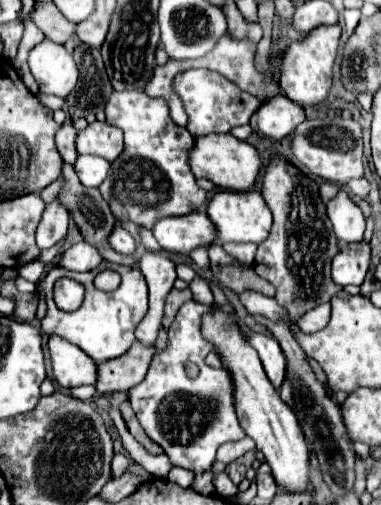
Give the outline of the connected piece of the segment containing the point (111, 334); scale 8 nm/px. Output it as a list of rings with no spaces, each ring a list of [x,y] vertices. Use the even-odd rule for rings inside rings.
[[[102,262],[98,268],[84,272],[84,274],[74,274],[74,272],[66,272],[64,268],[52,268],[48,272],[48,276],[38,284],[40,290],[46,292],[46,302],[48,302],[48,310],[46,316],[42,318],[42,330],[46,334],[58,334],[62,338],[66,338],[68,342],[76,344],[78,348],[82,348],[90,358],[94,358],[96,362],[102,360],[110,360],[114,356],[122,356],[122,352],[126,352],[130,348],[130,344],[136,340],[134,336],[134,328],[138,326],[138,322],[142,320],[142,316],[148,312],[148,288],[146,288],[146,280],[140,272],[138,266],[122,266],[122,264],[112,264],[112,262]],[[100,270],[118,270],[122,276],[122,282],[118,286],[118,290],[114,292],[102,292],[96,290],[92,280]],[[58,278],[72,278],[76,282],[80,282],[84,286],[84,300],[82,306],[74,312],[64,312],[54,304],[52,298],[52,288],[54,282]]]

